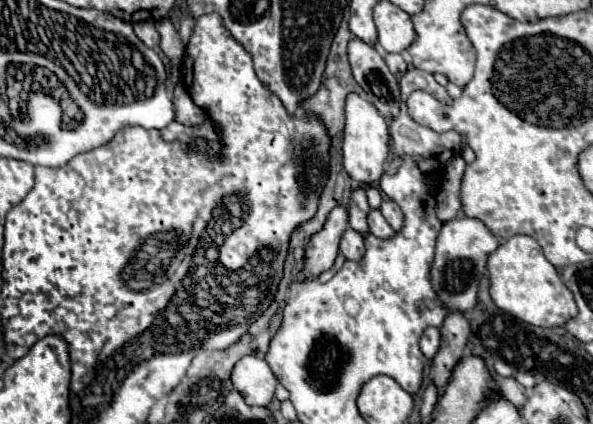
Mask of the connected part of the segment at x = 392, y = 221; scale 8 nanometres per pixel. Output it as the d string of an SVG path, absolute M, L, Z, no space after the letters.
M383 199L383 203L381 203L381 207L379 207L379 211L383 213L383 217L387 219L387 223L395 229L395 231L399 231L401 229L401 225L403 225L403 213L401 213L401 209L399 209L399 205L395 203L395 201L391 201L391 199Z

